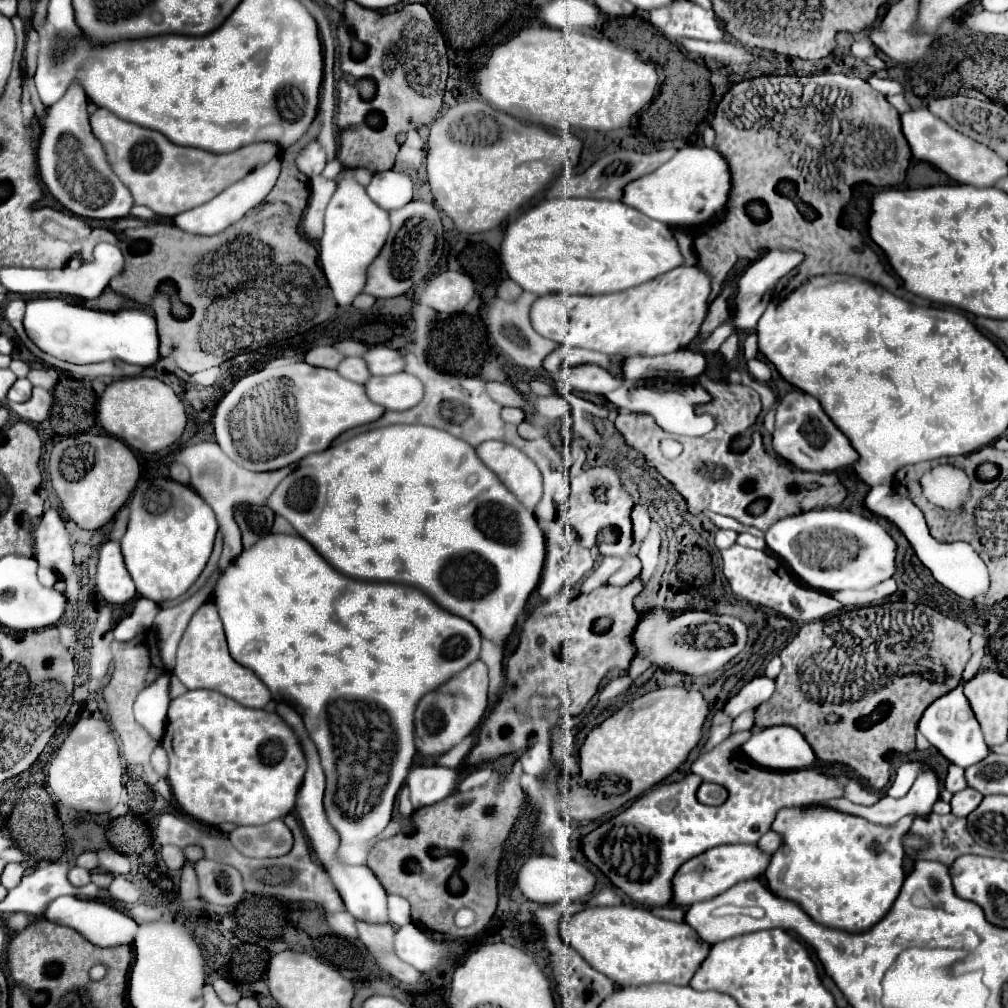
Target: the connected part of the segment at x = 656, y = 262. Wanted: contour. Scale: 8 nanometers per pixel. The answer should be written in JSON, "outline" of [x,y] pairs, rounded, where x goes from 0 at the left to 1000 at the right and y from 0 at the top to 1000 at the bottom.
{"outline":[[[540,197],[534,203],[522,207],[514,217],[506,219],[500,227],[500,237],[496,245],[496,259],[504,275],[512,279],[520,289],[530,293],[562,291],[562,293],[601,293],[613,291],[635,281],[655,275],[675,263],[679,255],[675,251],[669,229],[633,207],[619,203],[617,199],[601,197]]]}

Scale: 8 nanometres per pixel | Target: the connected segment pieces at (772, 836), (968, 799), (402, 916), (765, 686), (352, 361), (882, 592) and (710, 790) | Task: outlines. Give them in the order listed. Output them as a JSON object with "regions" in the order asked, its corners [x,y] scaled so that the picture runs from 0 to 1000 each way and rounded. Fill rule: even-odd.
{"regions":[[[[762,824],[758,830],[754,830],[752,838],[754,838],[754,842],[758,842],[760,846],[768,846],[768,844],[776,838],[776,830],[774,830],[774,826],[770,826],[770,824]]],[[[958,781],[958,783],[950,785],[950,787],[946,787],[944,797],[942,797],[944,799],[944,807],[950,809],[950,811],[960,811],[972,799],[974,791],[976,789],[968,787],[968,783],[964,783],[964,781]]],[[[387,888],[385,890],[385,906],[387,906],[387,914],[397,920],[397,918],[403,918],[407,912],[407,896],[405,894],[399,894],[399,890],[393,890],[393,888]]],[[[750,672],[744,678],[740,678],[718,701],[718,705],[724,711],[734,709],[740,703],[750,703],[754,697],[762,695],[768,688],[768,676],[762,672]]],[[[343,354],[337,364],[333,366],[339,374],[351,378],[351,380],[361,380],[365,378],[367,370],[365,370],[365,362],[361,362],[359,354]]],[[[883,574],[867,584],[861,584],[861,586],[833,586],[833,588],[827,588],[827,592],[839,600],[839,602],[863,602],[863,600],[873,600],[877,598],[877,594],[881,594],[883,590],[887,590],[891,584],[889,576]]],[[[694,781],[692,795],[698,799],[716,799],[720,795],[722,785],[714,785],[714,781]]]]}

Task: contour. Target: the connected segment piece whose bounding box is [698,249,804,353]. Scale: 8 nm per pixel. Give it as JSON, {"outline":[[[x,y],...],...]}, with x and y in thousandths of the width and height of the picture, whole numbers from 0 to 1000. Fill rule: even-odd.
{"outline":[[[766,247],[766,249],[762,249],[760,253],[756,253],[752,259],[748,259],[748,261],[736,271],[736,275],[730,279],[728,311],[724,311],[724,314],[704,332],[704,336],[700,336],[698,340],[692,340],[692,346],[694,346],[696,350],[700,350],[700,348],[710,350],[710,348],[714,346],[714,342],[716,342],[726,330],[750,326],[750,320],[752,320],[752,316],[754,316],[756,311],[758,311],[756,303],[760,303],[758,293],[770,283],[770,279],[772,279],[774,275],[778,275],[780,271],[784,271],[796,257],[798,257],[798,253],[792,251],[792,249],[772,249],[772,247]]]}

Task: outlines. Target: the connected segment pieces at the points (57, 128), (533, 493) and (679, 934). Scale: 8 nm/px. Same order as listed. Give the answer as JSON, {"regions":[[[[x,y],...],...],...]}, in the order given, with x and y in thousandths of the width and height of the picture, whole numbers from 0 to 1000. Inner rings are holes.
{"regions":[[[[71,82],[65,94],[48,108],[38,146],[38,166],[48,189],[73,213],[89,217],[119,217],[129,211],[131,193],[111,172],[103,148],[91,136],[85,112],[87,96],[79,82]]],[[[480,438],[472,443],[472,449],[520,503],[530,505],[534,501],[538,495],[538,469],[522,449],[498,438]]],[[[631,898],[583,900],[571,908],[562,908],[556,916],[556,928],[591,963],[605,969],[613,979],[645,975],[683,977],[704,945],[704,938],[694,934],[692,926],[681,914],[669,916]]]]}

